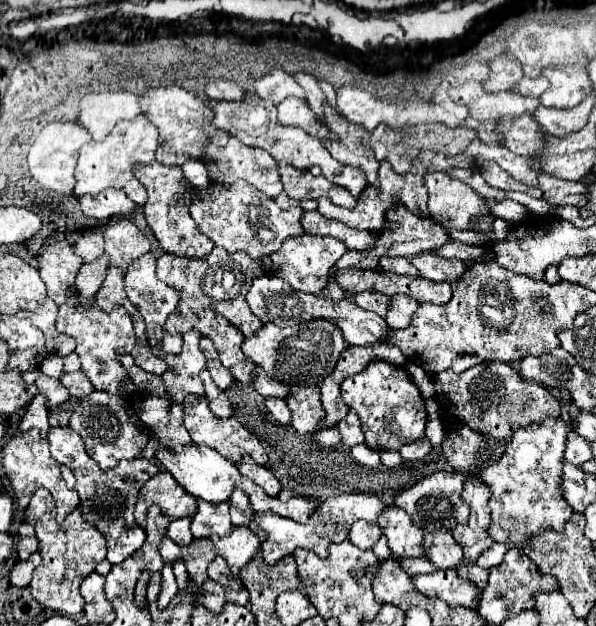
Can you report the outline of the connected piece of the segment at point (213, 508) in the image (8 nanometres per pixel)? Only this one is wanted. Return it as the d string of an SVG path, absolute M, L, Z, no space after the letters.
M198 499L198 511L192 517L192 525L190 531L196 539L204 539L210 535L218 535L224 537L228 533L232 533L234 525L230 521L230 513L228 513L230 503L222 501L222 503L208 503Z

